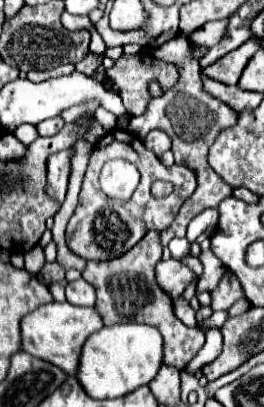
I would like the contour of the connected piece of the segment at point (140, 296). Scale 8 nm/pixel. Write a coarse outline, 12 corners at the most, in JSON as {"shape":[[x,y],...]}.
{"shape":[[159,232],[81,274],[105,326],[159,328],[163,362],[183,370],[203,348],[199,328],[173,314],[155,266]]}

